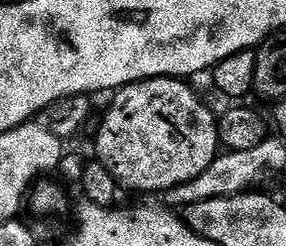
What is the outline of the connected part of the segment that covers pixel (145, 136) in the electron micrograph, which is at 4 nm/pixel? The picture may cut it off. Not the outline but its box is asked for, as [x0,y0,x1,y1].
[96,78,221,195]

